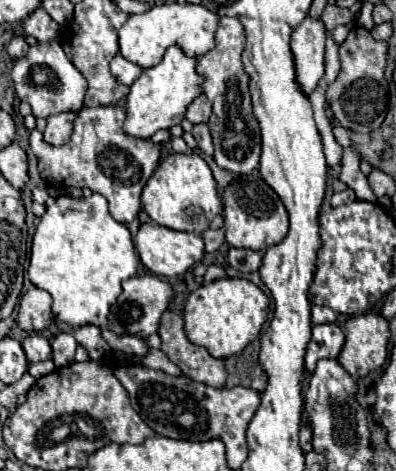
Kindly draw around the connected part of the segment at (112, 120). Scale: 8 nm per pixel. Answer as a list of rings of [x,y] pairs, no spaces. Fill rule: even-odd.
[[[98,106],[82,108],[74,122],[72,138],[62,146],[46,146],[43,134],[32,130],[29,136],[30,149],[38,158],[38,174],[46,184],[60,184],[66,188],[90,188],[92,192],[102,194],[108,200],[110,216],[116,222],[130,224],[140,212],[140,192],[160,160],[160,150],[152,140],[132,138],[122,132],[122,122],[126,112],[122,106]],[[86,124],[94,124],[96,132],[96,156],[92,160],[82,160],[82,134]]]

